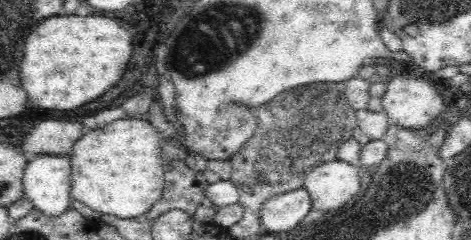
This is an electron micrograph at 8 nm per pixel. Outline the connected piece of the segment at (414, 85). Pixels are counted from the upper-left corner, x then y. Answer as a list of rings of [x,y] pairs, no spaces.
[[[397,74],[386,86],[381,104],[390,125],[417,129],[431,124],[445,110],[444,101],[433,84],[422,78]]]

